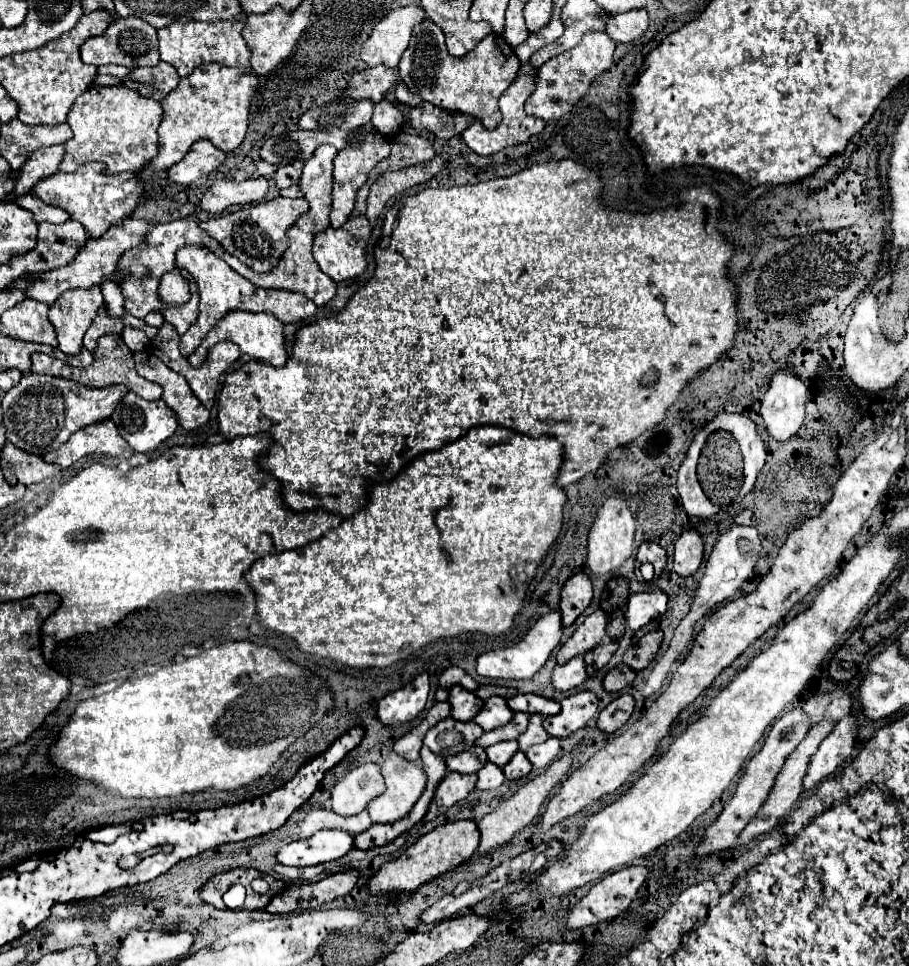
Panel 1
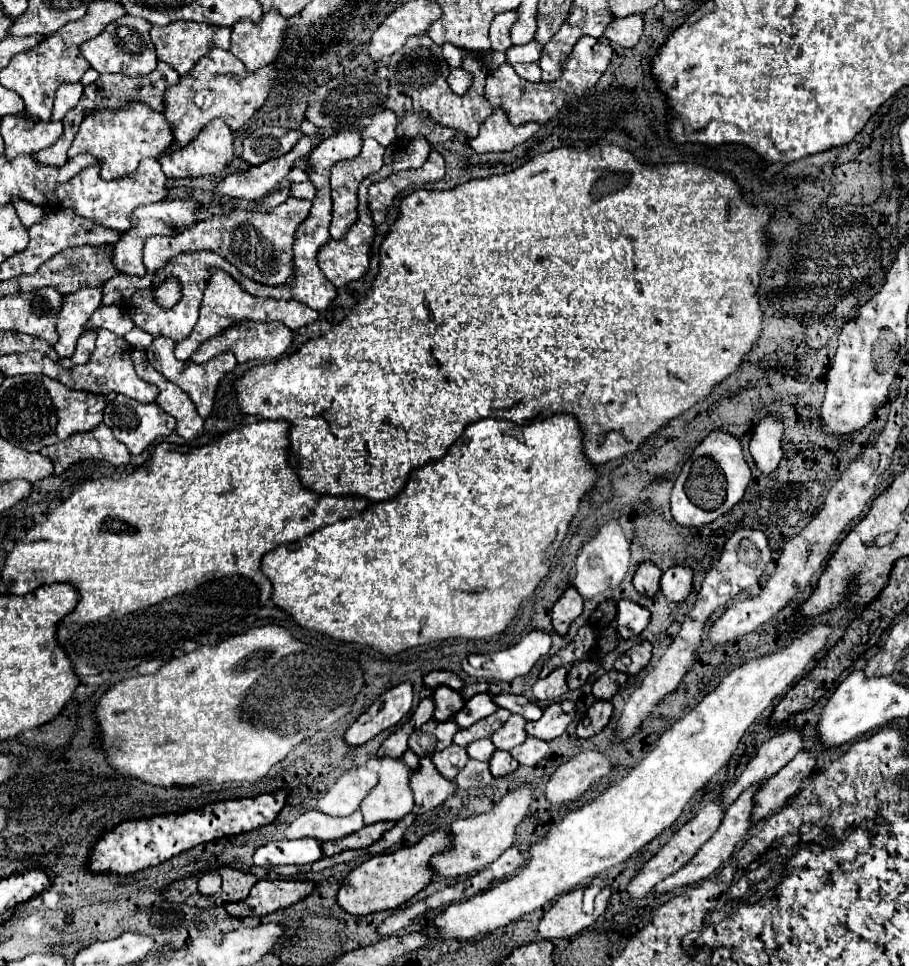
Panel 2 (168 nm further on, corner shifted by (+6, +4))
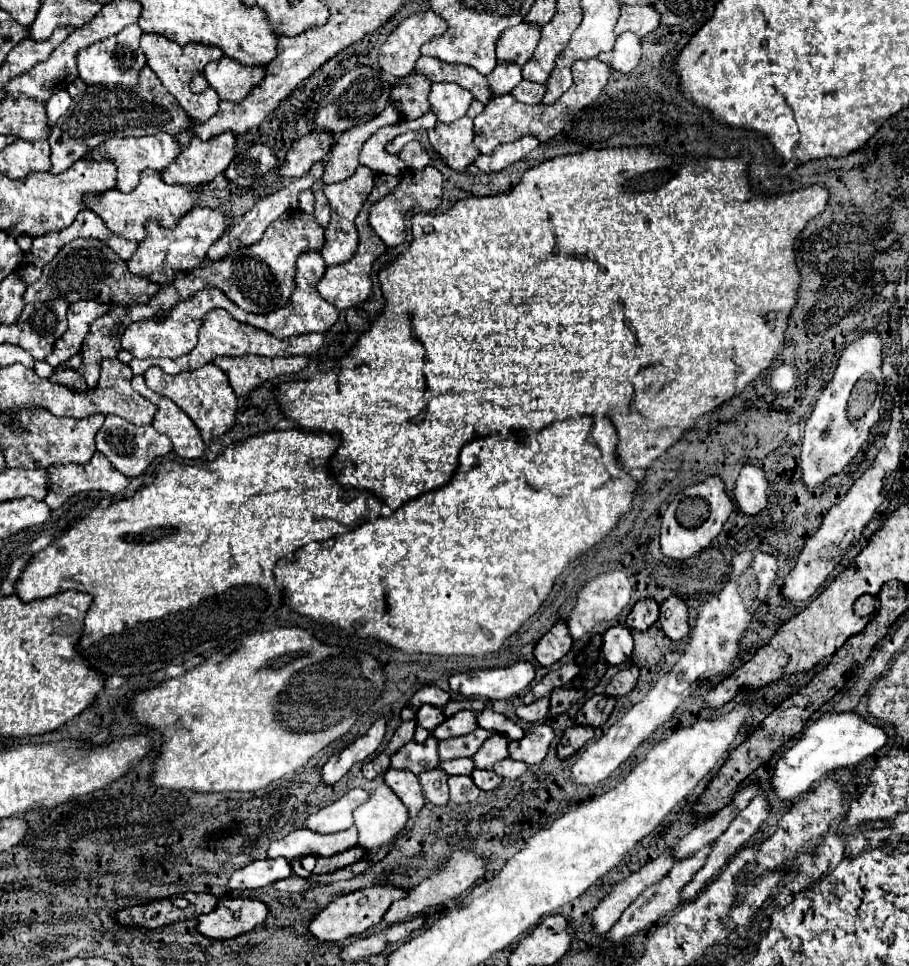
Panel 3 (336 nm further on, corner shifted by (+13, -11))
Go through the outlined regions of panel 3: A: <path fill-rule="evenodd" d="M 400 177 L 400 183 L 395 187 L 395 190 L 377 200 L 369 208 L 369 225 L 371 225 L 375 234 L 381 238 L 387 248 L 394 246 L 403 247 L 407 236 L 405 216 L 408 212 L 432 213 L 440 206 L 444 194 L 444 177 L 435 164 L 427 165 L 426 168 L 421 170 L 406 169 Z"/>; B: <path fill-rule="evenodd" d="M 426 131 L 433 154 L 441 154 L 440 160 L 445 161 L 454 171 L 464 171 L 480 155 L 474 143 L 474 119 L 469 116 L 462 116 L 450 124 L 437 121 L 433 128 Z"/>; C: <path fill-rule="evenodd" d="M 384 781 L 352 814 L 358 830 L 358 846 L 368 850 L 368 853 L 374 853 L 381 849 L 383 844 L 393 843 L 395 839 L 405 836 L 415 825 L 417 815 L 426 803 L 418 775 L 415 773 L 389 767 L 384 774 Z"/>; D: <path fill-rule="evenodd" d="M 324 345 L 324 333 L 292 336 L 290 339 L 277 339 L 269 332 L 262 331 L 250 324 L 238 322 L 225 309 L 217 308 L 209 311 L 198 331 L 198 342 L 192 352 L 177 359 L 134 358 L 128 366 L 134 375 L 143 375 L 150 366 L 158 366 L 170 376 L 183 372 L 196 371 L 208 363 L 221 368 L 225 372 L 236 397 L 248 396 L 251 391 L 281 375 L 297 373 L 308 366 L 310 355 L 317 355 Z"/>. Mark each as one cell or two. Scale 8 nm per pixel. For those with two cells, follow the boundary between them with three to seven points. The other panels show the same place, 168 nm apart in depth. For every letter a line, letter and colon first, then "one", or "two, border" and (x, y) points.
A: one
B: one
C: two, border (385, 781), (408, 812), (405, 827), (396, 838)
D: two, border (308, 356), (304, 354), (286, 356), (258, 354), (218, 355), (212, 362)

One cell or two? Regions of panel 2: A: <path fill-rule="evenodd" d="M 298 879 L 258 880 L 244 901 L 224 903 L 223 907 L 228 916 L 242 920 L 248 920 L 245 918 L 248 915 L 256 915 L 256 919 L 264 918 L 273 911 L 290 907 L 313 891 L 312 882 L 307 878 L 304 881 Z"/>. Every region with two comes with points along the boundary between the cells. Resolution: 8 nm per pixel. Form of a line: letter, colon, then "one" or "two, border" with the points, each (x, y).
A: one

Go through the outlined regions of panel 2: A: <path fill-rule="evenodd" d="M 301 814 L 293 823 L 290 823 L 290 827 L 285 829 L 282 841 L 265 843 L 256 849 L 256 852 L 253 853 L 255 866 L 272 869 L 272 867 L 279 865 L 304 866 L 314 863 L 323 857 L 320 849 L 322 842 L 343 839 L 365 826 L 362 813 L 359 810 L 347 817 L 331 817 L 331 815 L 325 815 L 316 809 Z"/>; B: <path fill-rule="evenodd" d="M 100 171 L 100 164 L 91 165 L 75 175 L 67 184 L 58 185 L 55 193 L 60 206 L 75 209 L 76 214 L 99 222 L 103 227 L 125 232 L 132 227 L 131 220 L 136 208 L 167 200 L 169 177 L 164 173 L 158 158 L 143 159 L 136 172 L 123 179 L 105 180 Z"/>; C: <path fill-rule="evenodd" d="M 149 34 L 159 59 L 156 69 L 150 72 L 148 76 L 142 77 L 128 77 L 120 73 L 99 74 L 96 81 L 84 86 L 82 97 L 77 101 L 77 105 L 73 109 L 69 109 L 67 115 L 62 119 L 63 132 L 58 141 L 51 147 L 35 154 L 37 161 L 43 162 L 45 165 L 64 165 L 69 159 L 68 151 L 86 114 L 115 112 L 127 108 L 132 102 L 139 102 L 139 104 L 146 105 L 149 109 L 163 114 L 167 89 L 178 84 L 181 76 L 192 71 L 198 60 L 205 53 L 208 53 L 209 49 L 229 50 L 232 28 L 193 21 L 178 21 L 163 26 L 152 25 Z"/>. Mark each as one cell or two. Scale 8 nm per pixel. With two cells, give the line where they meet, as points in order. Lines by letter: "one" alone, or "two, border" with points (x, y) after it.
A: two, border (284, 838), (295, 839), (308, 836), (320, 844)
B: one
C: two, border (159, 61), (163, 60), (166, 62), (180, 76)

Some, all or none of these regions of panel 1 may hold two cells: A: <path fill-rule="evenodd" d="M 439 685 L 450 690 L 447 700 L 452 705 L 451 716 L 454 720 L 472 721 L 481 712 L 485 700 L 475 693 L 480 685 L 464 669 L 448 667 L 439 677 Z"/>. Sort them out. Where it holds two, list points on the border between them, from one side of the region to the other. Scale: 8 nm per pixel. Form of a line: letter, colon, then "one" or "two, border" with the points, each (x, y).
A: two, border (449, 689), (454, 684), (459, 684), (474, 692)

